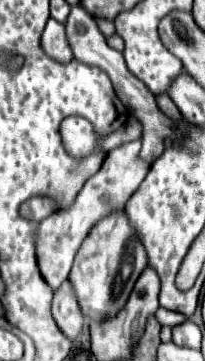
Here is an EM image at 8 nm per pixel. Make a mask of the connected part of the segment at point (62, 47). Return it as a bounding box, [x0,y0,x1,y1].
[42,19,72,63]

